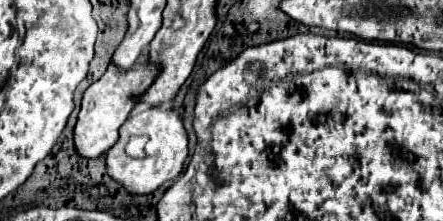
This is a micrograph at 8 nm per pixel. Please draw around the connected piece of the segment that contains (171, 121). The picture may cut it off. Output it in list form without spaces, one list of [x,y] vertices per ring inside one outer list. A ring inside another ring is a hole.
[[[150,106],[136,110],[120,128],[120,140],[106,152],[106,169],[108,174],[124,184],[132,194],[146,194],[148,192],[148,178],[150,178],[150,192],[162,186],[168,180],[174,180],[188,158],[188,132],[182,122],[182,114],[174,108],[160,108]],[[133,136],[148,136],[150,142],[146,144],[146,156],[132,157],[124,152],[124,148]]]

